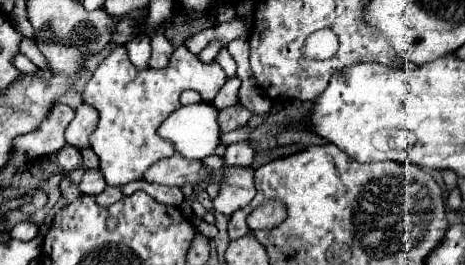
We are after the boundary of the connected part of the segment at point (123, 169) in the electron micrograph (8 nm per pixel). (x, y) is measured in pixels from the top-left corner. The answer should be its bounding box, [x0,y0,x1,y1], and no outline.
[83,45,227,185]

